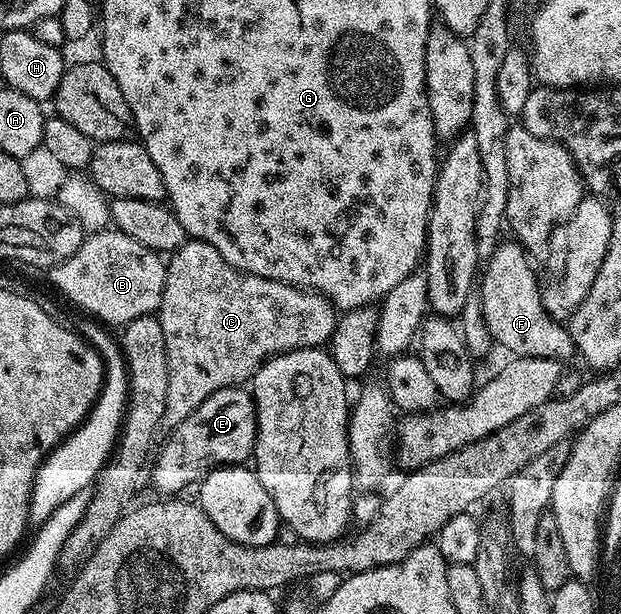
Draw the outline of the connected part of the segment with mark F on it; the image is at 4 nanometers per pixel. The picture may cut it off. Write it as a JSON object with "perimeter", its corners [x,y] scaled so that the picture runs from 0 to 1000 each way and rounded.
{"perimeter":[[[816,394],[804,396],[802,404],[792,414],[792,420],[789,423],[781,425],[779,435],[773,443],[773,461],[768,464],[767,479],[776,487],[776,510],[779,511],[779,524],[786,531],[786,537],[789,539],[789,546],[792,549],[794,559],[797,562],[802,560],[808,567],[816,567],[821,572],[820,578],[823,581],[829,580],[862,580],[863,583],[882,583],[884,586],[902,586],[907,590],[916,588],[915,583],[919,578],[921,581],[928,573],[928,554],[921,546],[919,536],[918,541],[911,536],[913,529],[910,526],[900,524],[897,521],[890,521],[886,513],[879,510],[876,505],[876,498],[873,497],[871,487],[860,485],[860,489],[853,489],[853,448],[858,446],[860,436],[853,428],[857,428],[855,419],[850,415],[845,404],[841,402],[839,397],[833,394],[820,394],[821,397],[815,397]]]}

